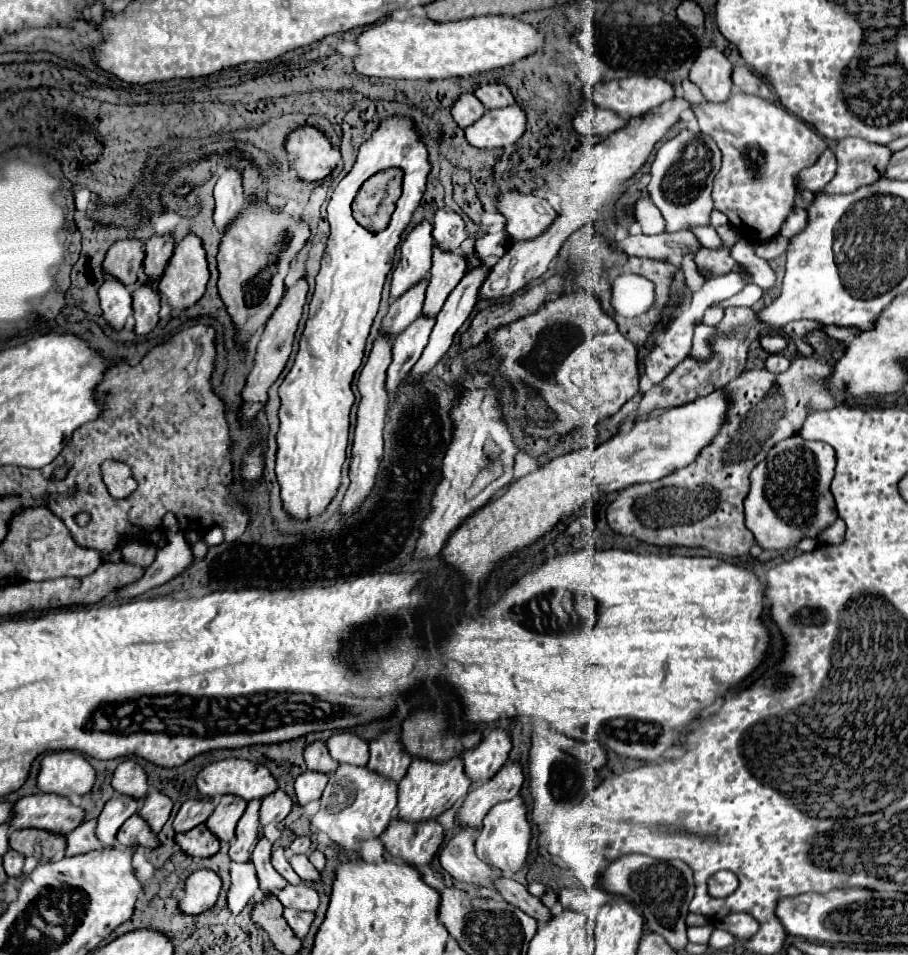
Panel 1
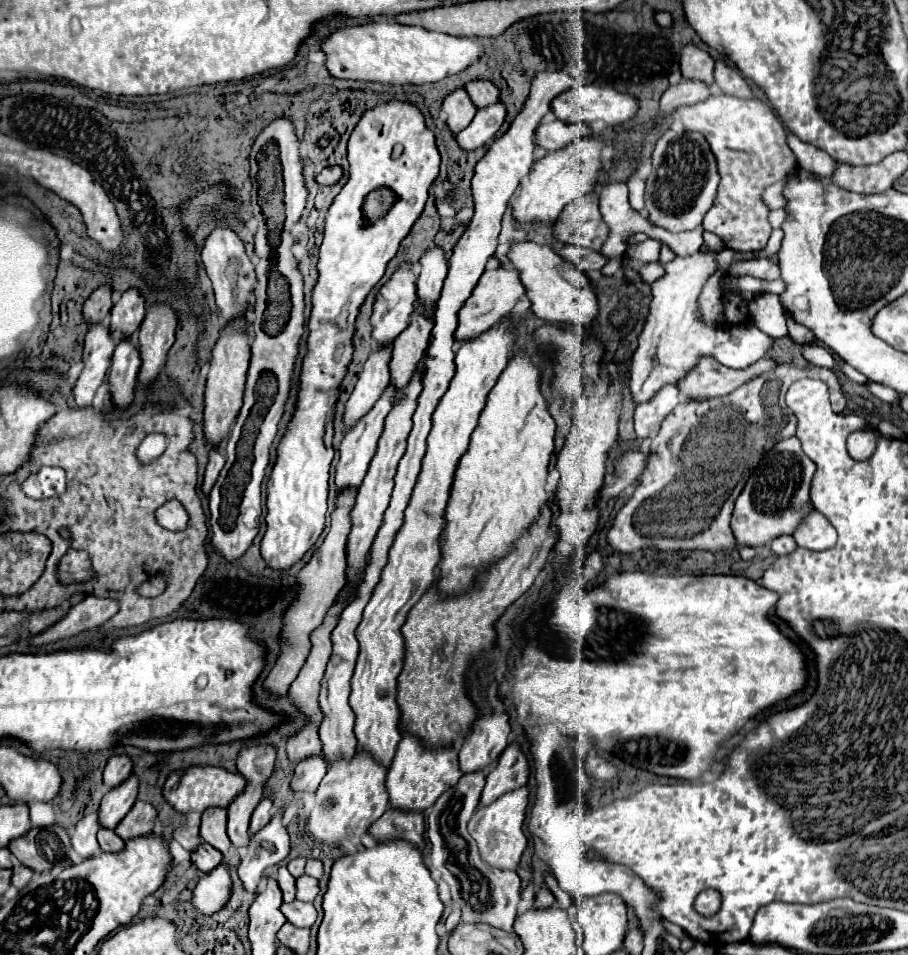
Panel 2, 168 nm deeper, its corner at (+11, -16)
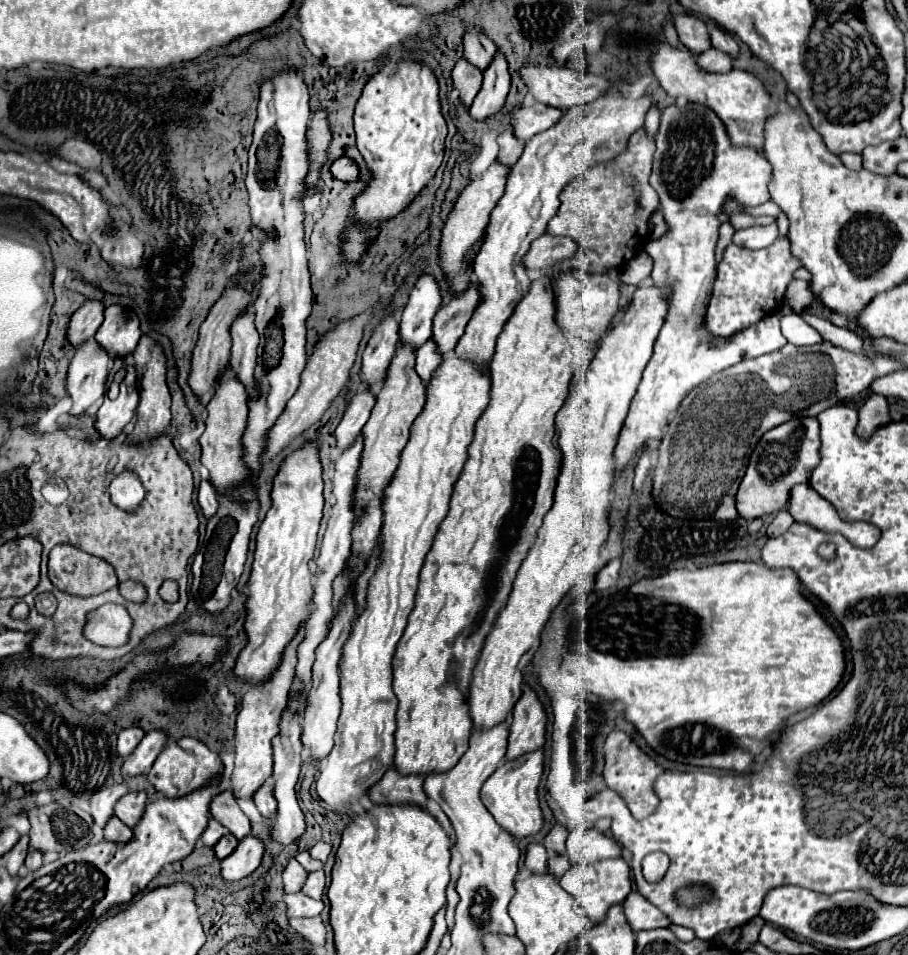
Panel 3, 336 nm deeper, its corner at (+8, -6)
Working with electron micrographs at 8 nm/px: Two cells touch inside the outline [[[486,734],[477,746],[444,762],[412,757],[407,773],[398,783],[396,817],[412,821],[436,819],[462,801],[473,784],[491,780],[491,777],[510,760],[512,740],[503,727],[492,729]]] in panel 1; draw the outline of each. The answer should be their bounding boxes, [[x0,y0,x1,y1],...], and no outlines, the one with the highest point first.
[[461,727,512,784],[396,756,472,821]]

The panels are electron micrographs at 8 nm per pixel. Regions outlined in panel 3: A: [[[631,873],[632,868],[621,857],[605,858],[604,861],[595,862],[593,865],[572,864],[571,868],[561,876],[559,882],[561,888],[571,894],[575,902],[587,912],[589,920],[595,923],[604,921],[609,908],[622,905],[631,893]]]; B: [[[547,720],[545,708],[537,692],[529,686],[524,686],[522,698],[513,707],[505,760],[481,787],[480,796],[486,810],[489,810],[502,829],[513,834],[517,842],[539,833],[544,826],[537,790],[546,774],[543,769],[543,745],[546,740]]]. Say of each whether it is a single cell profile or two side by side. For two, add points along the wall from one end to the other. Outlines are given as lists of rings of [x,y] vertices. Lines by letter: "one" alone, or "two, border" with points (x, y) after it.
A: one
B: two, border (542, 747), (532, 749), (513, 759), (505, 760)

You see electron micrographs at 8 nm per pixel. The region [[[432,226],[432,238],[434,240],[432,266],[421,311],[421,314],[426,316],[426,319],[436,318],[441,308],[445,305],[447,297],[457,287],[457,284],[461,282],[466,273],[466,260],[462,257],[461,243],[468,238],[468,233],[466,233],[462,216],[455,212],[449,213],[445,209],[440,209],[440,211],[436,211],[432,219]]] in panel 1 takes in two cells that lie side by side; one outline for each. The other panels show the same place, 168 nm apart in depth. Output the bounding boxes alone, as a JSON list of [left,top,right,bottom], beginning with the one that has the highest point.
[[432,209,468,253],[421,247,466,319]]

